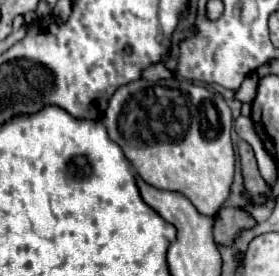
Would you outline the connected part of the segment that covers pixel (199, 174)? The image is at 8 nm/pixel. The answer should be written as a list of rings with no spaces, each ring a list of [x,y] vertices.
[[[179,78],[171,80],[137,80],[121,86],[103,116],[103,124],[113,142],[119,144],[135,172],[153,188],[181,192],[203,216],[215,216],[225,204],[231,192],[235,171],[235,154],[231,144],[231,110],[221,94],[215,94],[203,86],[189,84]]]

